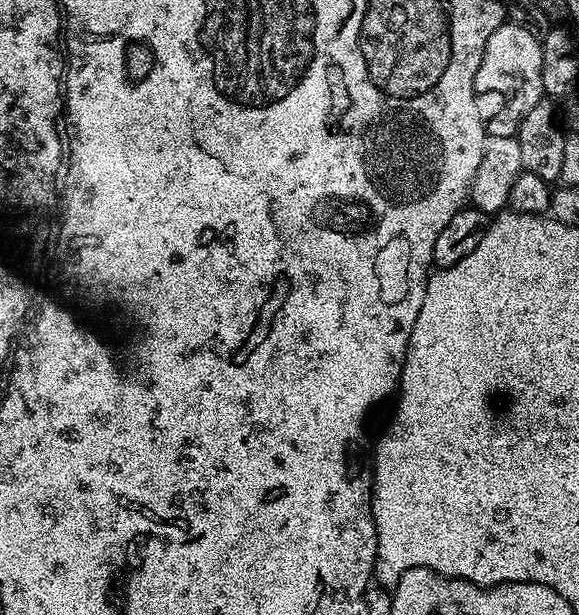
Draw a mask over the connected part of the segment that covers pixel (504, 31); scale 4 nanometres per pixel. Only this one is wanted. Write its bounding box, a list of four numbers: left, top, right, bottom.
[476,23,545,137]

